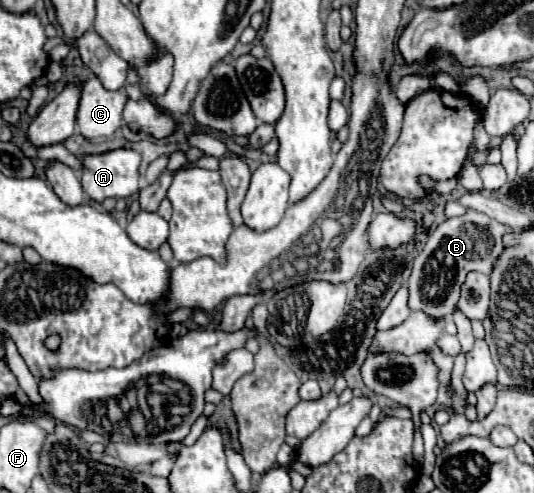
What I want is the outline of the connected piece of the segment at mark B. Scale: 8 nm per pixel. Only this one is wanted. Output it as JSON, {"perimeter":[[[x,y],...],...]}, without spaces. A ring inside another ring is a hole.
{"perimeter":[[[467,210],[463,216],[449,218],[435,228],[427,238],[423,252],[415,258],[409,276],[409,308],[425,310],[429,318],[447,318],[457,310],[461,286],[469,272],[491,274],[493,266],[503,250],[503,236],[509,228],[497,220],[477,212]]]}

